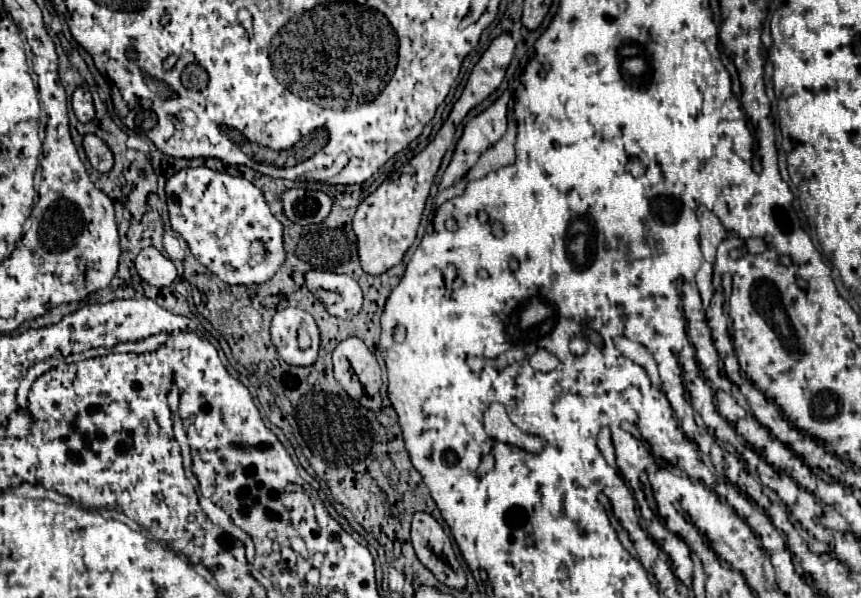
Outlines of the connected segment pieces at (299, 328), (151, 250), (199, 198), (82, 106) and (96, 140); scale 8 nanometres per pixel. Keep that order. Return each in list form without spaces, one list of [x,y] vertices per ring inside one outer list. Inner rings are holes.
[[[298,307],[278,311],[272,319],[270,333],[278,355],[288,365],[310,367],[316,363],[320,333],[310,313]]]
[[[144,247],[138,253],[134,265],[138,275],[154,287],[170,287],[176,279],[174,263],[170,259],[164,259],[156,247]]]
[[[208,167],[182,169],[166,183],[170,225],[184,237],[194,257],[228,285],[268,281],[284,263],[282,225],[270,213],[264,195],[244,177],[232,177]],[[260,241],[266,257],[252,265],[252,243]]]
[[[78,87],[72,95],[72,109],[78,117],[78,121],[88,123],[94,119],[94,105],[92,105],[92,95],[84,87]]]
[[[86,135],[84,141],[82,141],[82,145],[84,145],[86,157],[88,157],[88,161],[90,161],[90,165],[94,169],[98,169],[100,173],[106,173],[106,171],[112,169],[112,165],[114,165],[112,151],[108,149],[108,145],[100,137]]]

